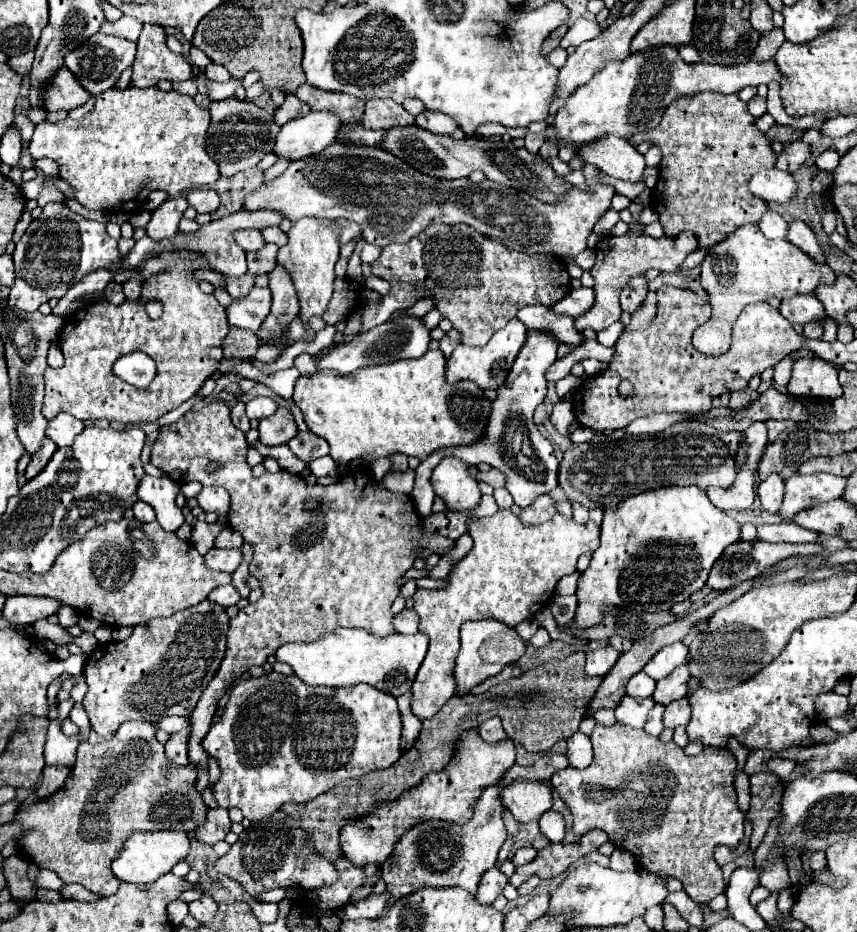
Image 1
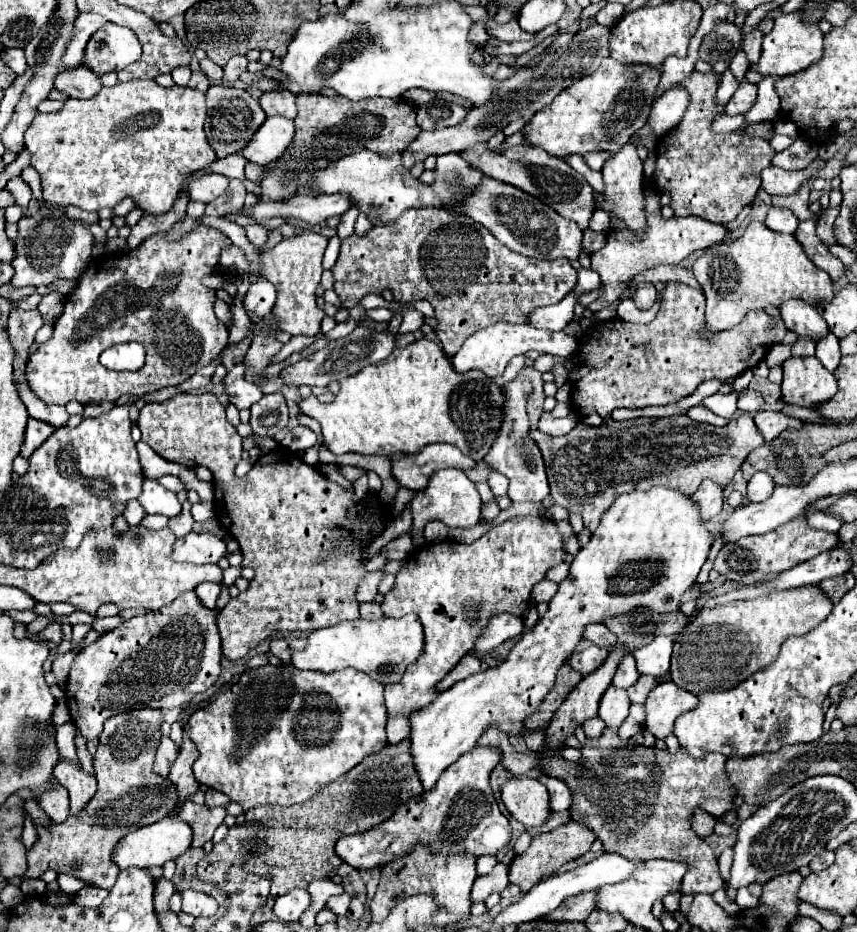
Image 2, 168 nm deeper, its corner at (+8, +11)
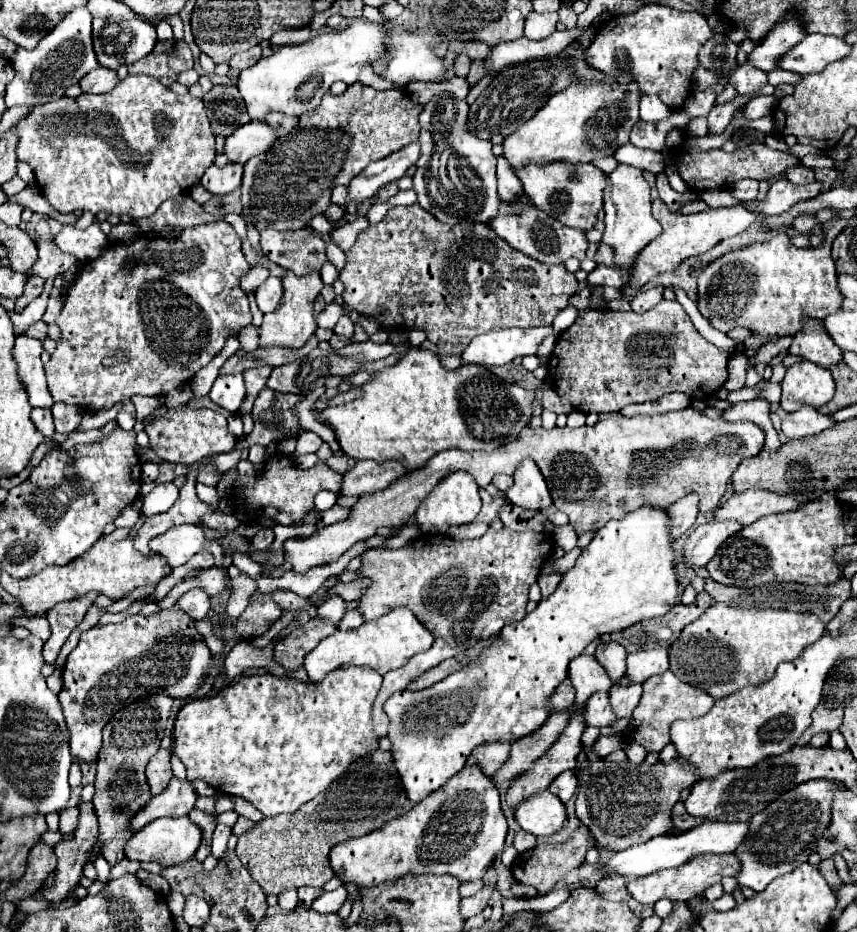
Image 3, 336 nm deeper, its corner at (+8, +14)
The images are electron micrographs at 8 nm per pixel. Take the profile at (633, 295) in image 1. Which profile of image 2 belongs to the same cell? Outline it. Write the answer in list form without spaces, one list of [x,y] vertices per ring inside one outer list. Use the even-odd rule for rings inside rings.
[[[641,283],[635,287],[635,293],[631,295],[631,299],[635,301],[635,305],[639,309],[649,309],[655,299],[657,299],[657,291],[655,291],[655,285],[653,283]]]

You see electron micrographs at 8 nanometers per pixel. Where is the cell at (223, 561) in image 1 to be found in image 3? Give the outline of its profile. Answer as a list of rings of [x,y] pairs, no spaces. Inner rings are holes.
[[[193,524],[193,526],[175,526],[167,530],[165,534],[155,536],[149,542],[149,548],[161,556],[167,558],[171,568],[183,566],[187,560],[191,560],[197,552],[209,550],[215,556],[215,566],[221,568],[223,560],[223,548],[217,540],[209,540],[203,534],[203,528]]]

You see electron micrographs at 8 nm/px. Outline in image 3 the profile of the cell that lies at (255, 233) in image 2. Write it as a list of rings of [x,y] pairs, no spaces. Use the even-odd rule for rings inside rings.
[[[273,228],[261,230],[263,254],[285,270],[293,270],[297,276],[309,270],[321,270],[325,258],[325,246],[315,232],[293,230],[277,232]]]

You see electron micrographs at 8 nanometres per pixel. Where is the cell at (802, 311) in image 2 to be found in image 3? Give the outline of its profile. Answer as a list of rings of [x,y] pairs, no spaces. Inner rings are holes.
[[[805,318],[801,330],[793,336],[789,352],[825,368],[841,362],[841,348],[833,342],[833,338],[829,338],[823,322],[817,318]]]

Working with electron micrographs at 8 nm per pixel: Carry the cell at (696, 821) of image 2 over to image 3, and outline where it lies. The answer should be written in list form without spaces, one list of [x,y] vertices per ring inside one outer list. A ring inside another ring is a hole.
[[[677,802],[677,806],[673,808],[673,824],[675,824],[677,830],[691,830],[691,828],[703,824],[703,822],[705,822],[705,818],[701,820],[701,818],[693,818],[693,816],[689,816],[689,814],[685,812],[683,802]]]

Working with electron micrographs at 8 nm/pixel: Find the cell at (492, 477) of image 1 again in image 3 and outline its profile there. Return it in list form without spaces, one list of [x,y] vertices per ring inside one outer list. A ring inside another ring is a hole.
[[[359,460],[351,470],[343,474],[343,496],[363,496],[373,494],[381,488],[387,488],[395,480],[399,480],[403,474],[407,474],[403,462],[387,460],[383,464],[373,460]]]

